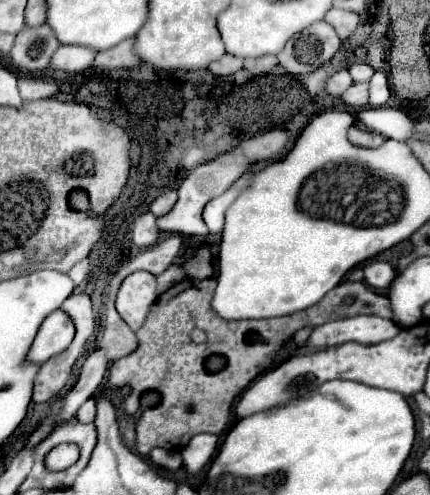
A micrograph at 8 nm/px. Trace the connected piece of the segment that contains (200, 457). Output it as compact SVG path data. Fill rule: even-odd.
M200 433L190 439L190 443L182 449L182 459L184 459L184 469L190 475L198 475L206 463L212 459L214 451L218 445L218 437L210 433Z

